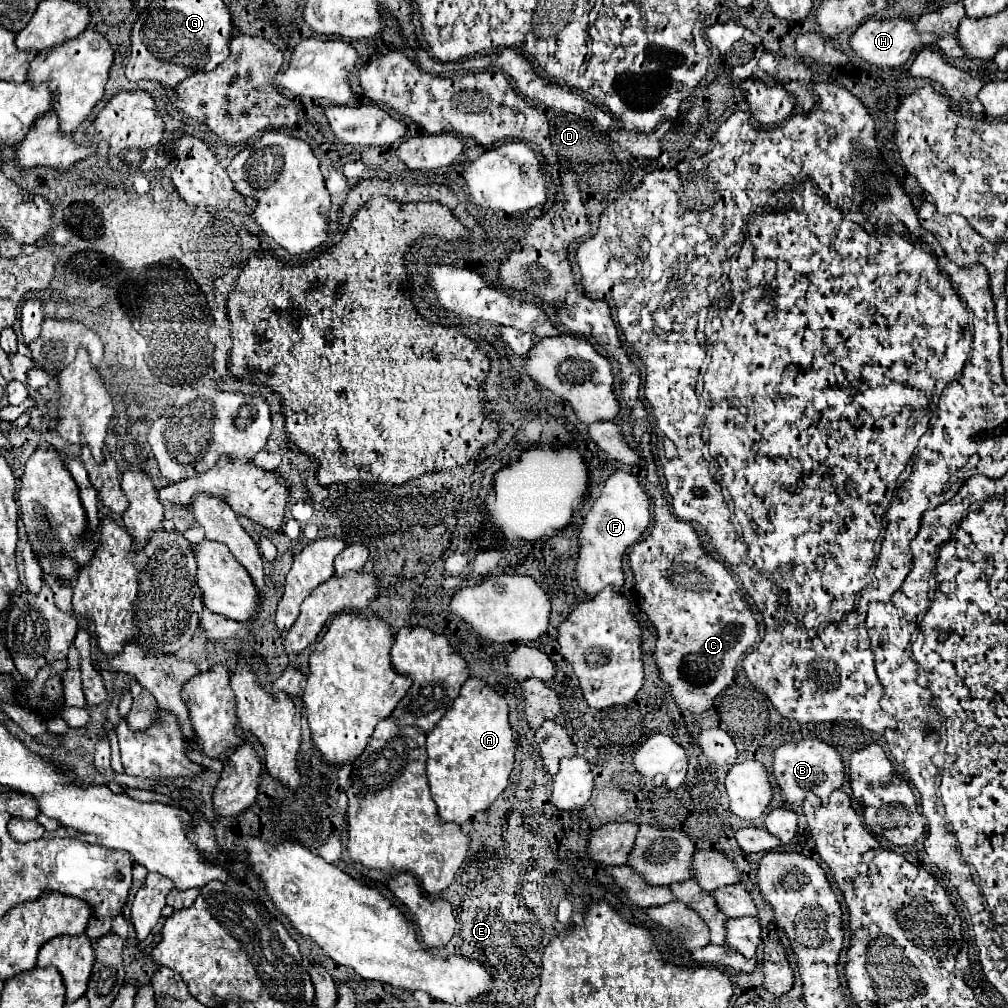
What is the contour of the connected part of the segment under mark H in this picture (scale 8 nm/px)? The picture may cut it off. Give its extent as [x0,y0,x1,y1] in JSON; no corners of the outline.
[850,20,934,68]

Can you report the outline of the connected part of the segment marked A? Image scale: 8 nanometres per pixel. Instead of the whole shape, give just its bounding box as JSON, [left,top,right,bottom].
[426,678,516,824]

